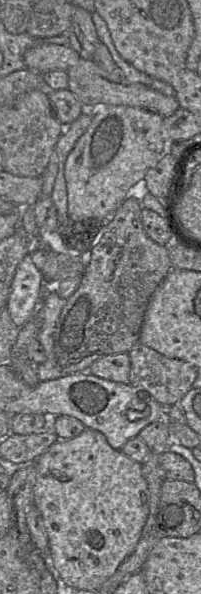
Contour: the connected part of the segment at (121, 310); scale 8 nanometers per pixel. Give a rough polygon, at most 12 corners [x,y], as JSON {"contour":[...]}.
{"contour":[[129,195],[54,332],[65,375],[139,343],[173,268]]}

